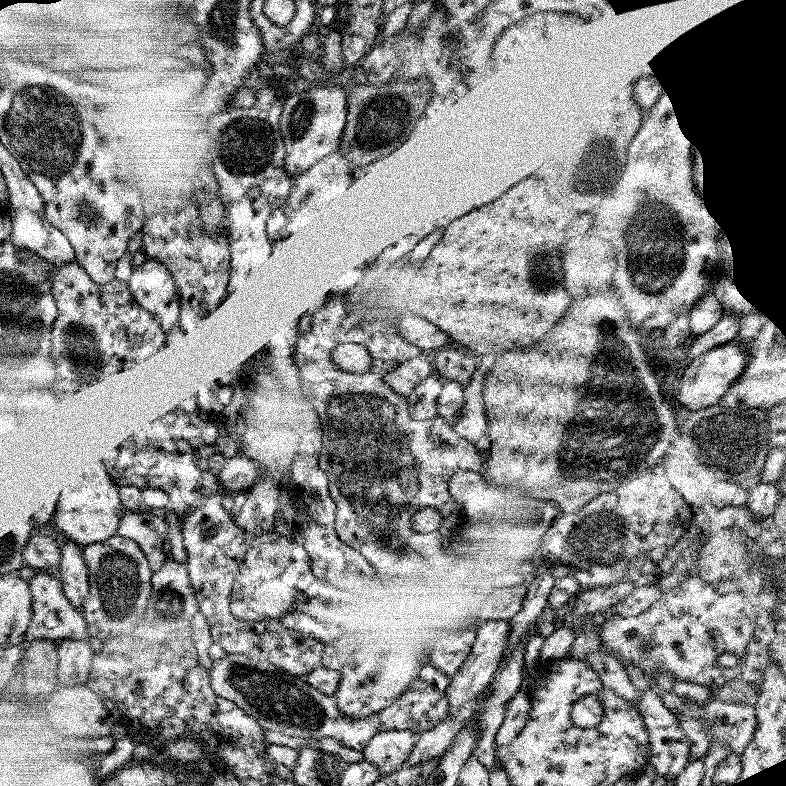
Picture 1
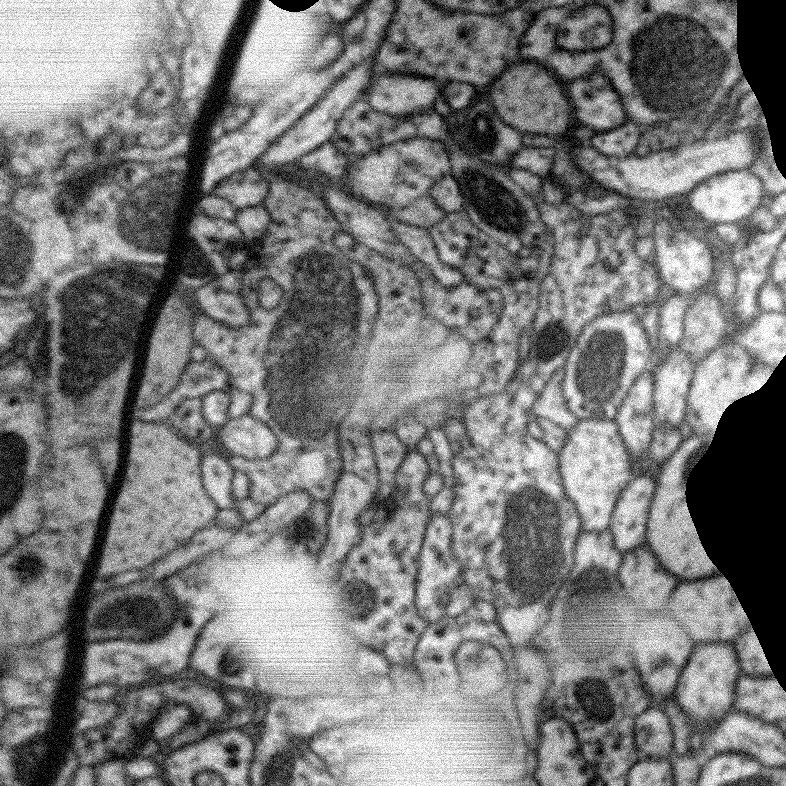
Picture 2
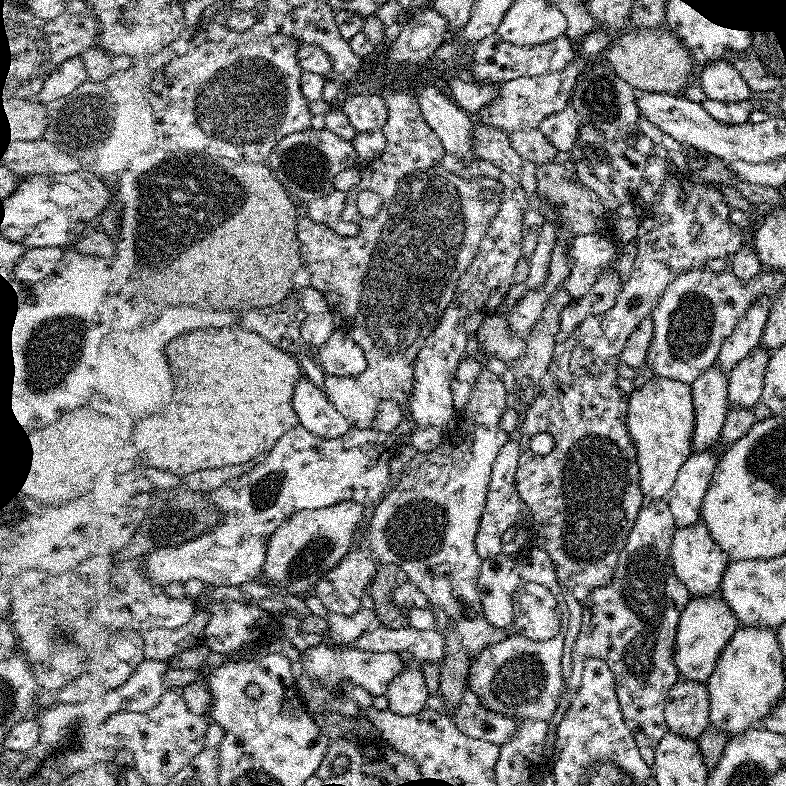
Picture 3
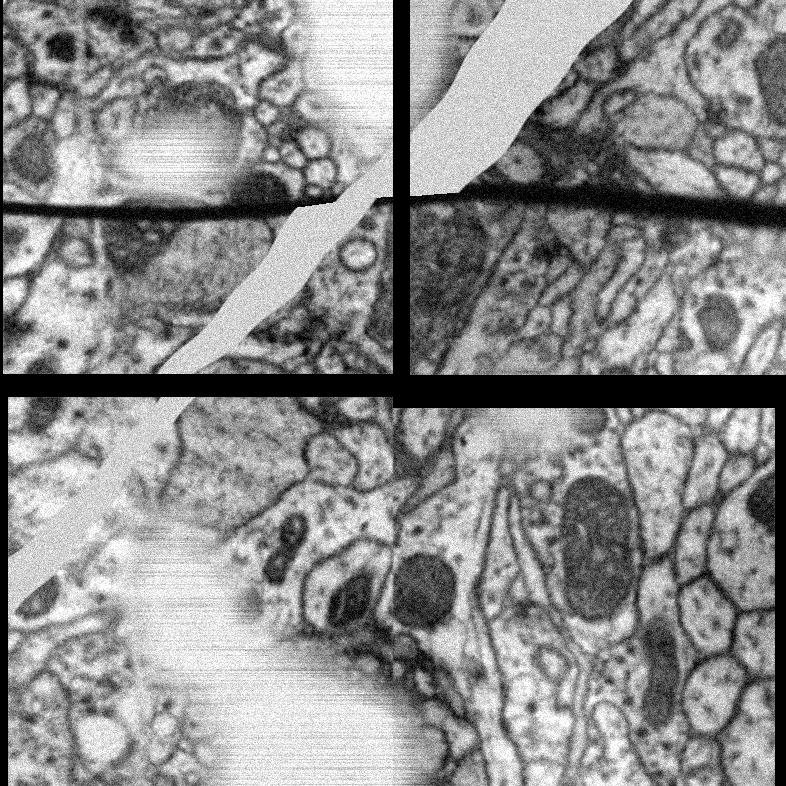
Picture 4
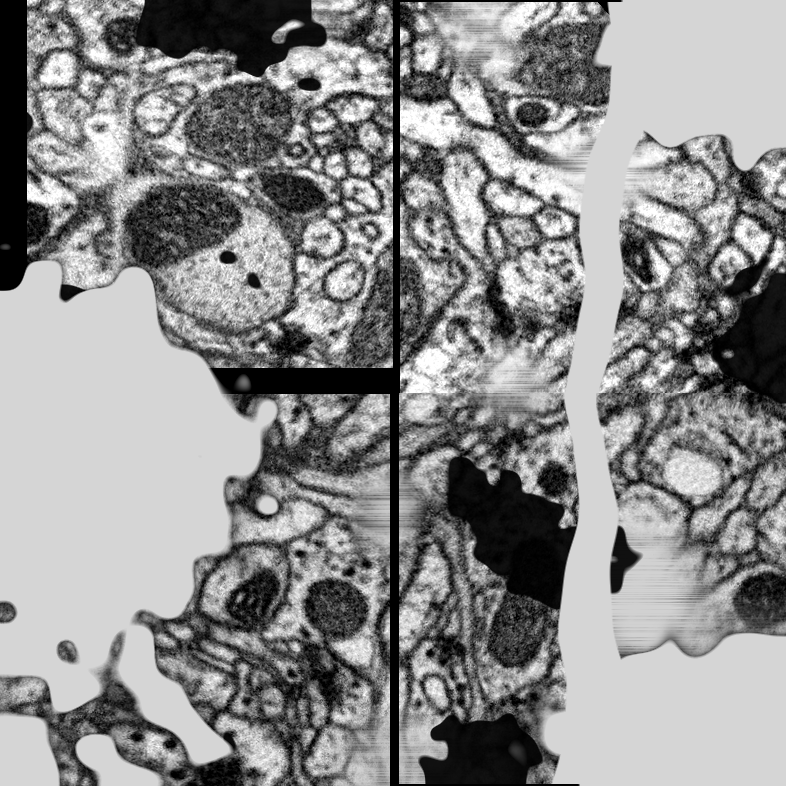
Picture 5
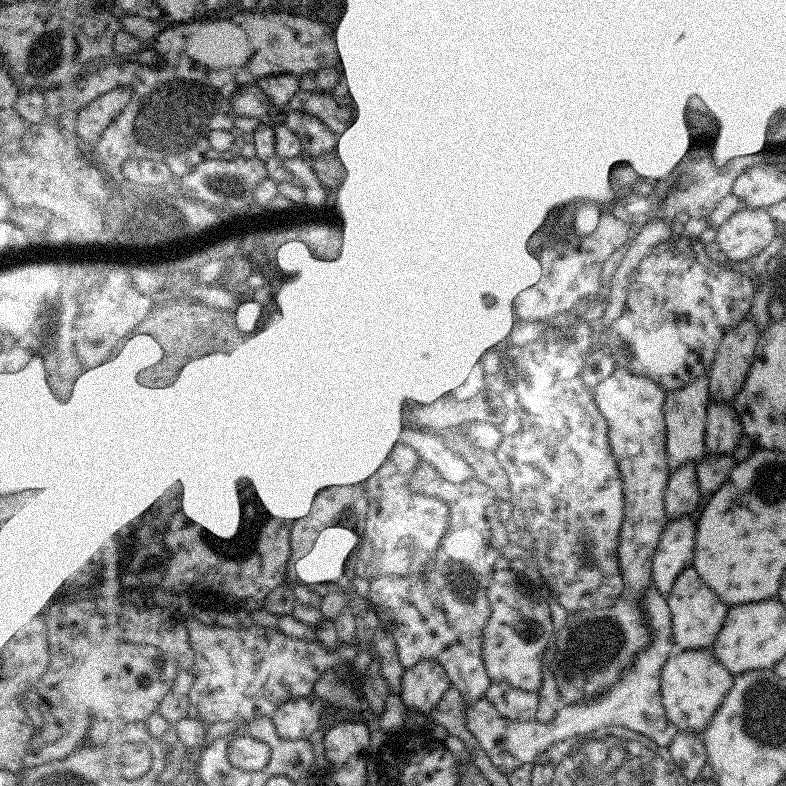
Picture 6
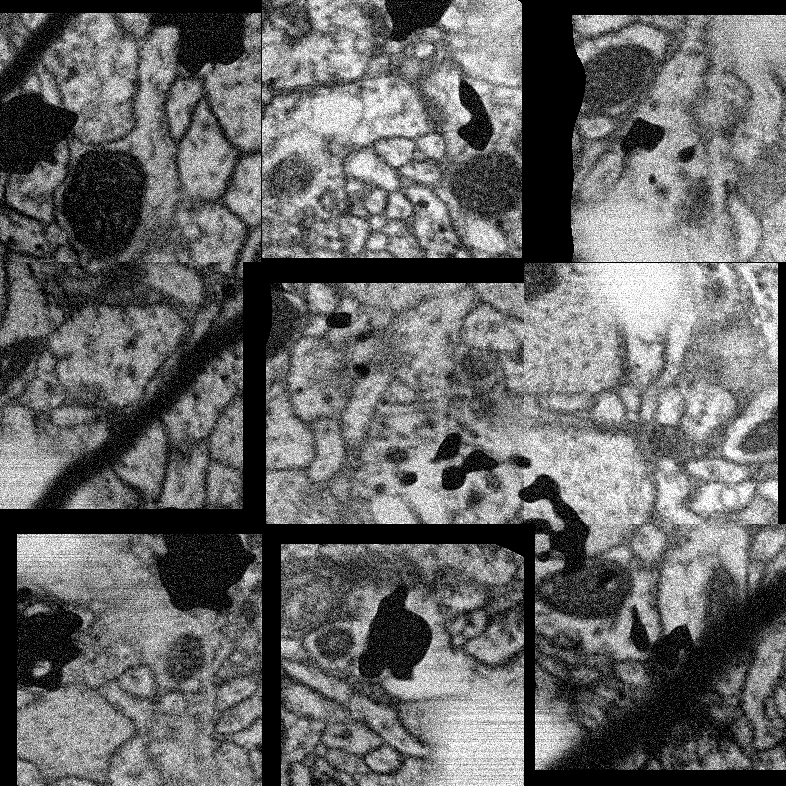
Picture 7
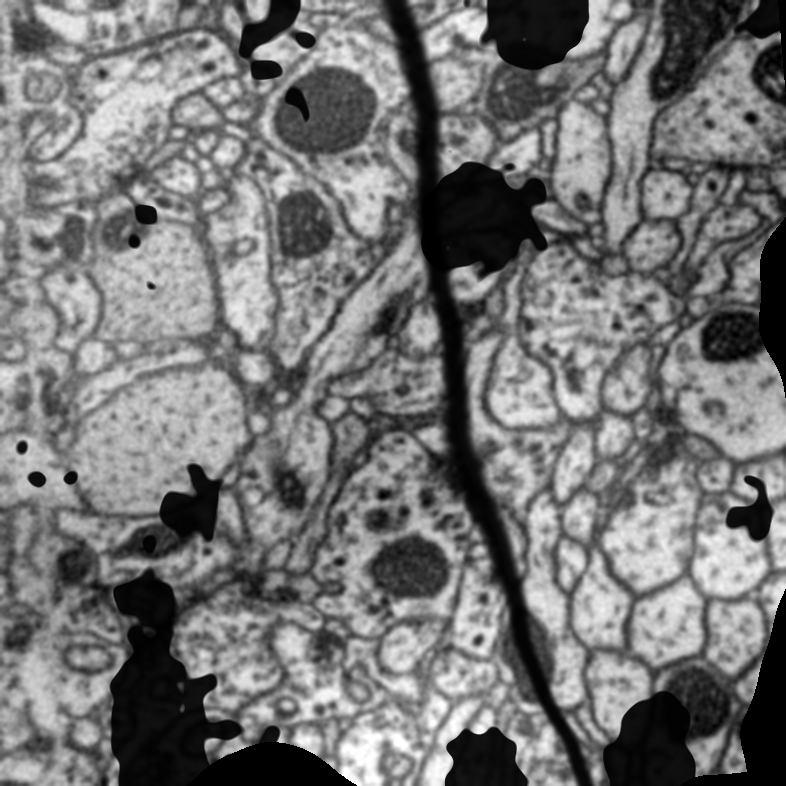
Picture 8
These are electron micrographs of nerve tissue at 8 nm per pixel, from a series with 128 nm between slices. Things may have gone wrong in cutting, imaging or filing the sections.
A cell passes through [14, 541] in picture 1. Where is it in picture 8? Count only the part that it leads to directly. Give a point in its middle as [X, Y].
[649, 538]

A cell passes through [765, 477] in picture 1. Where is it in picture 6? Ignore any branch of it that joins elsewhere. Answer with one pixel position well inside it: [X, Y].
[0, 89]

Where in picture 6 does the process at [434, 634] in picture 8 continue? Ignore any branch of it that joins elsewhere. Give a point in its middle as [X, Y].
[423, 688]

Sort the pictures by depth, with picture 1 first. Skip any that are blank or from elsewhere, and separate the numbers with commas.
1, 2, 3, 4, 5, 6, 7, 8

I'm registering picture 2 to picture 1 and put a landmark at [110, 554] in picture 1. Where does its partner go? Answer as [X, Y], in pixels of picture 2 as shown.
[600, 403]

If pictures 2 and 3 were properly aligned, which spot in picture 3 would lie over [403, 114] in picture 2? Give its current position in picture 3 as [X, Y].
[532, 55]

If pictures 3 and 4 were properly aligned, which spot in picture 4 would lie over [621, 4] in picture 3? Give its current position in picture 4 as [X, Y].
[632, 61]

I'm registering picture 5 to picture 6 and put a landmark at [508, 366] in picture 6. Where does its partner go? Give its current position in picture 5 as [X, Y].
[500, 452]

